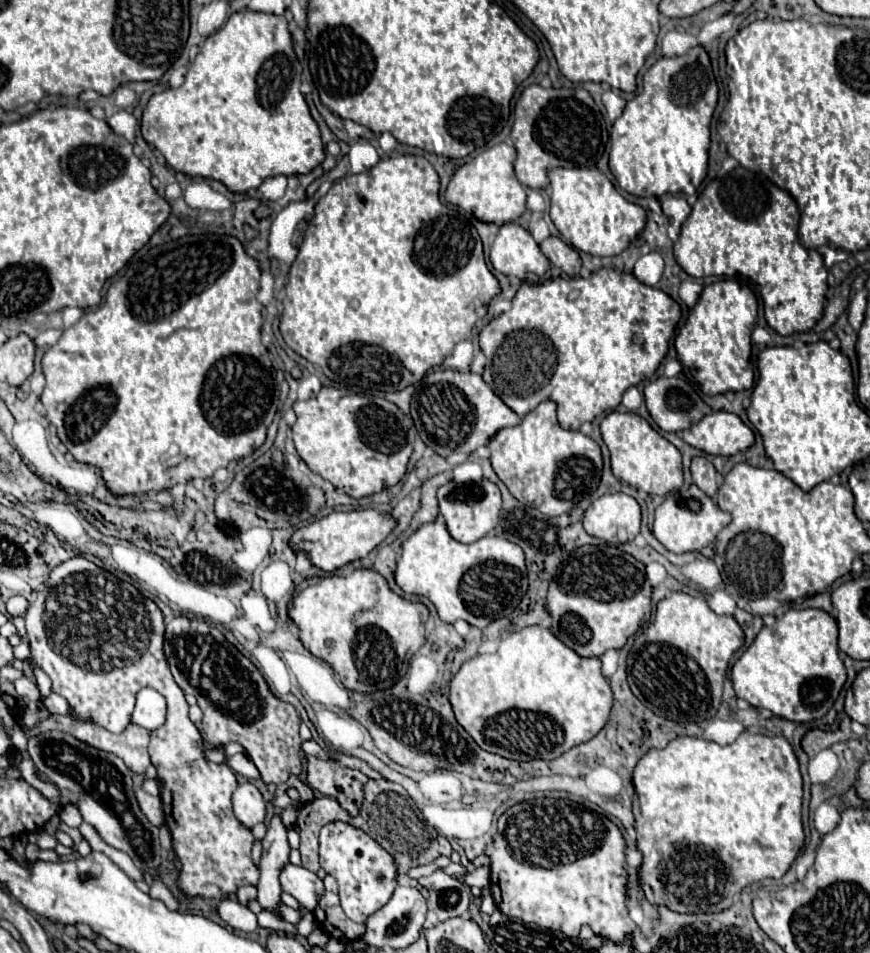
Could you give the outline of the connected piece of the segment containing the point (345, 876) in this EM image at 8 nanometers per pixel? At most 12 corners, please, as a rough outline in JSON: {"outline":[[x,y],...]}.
{"outline":[[329,822],[321,868],[343,912],[365,922],[395,886],[393,858],[363,830]]}

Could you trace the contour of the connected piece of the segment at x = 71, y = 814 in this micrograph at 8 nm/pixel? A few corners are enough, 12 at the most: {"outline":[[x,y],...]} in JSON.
{"outline":[[65,804],[59,810],[67,826],[77,826],[83,822],[79,810],[73,804]]}

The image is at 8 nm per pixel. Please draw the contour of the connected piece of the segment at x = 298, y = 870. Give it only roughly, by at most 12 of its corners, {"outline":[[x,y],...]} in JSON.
{"outline":[[293,864],[281,872],[289,892],[309,912],[325,892],[315,872]]}

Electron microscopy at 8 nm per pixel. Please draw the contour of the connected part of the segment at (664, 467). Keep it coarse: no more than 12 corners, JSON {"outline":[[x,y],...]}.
{"outline":[[635,412],[601,434],[613,474],[665,496],[681,488],[679,450]]}

